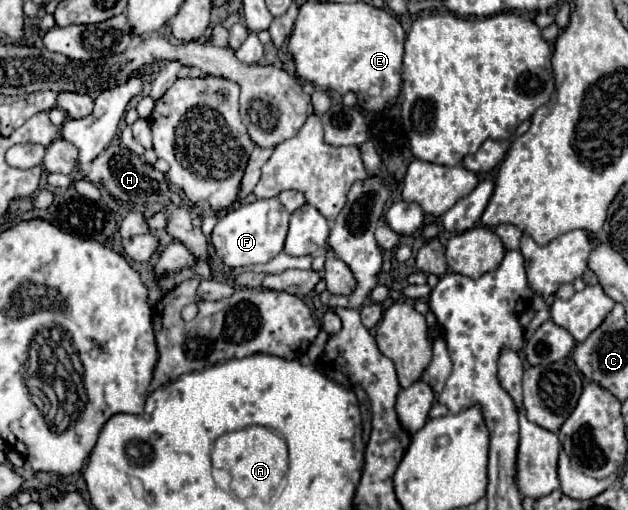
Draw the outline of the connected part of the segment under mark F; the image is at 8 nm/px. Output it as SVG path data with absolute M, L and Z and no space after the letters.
M259 198L251 204L243 204L239 208L229 210L225 216L219 218L217 226L213 228L213 248L217 258L227 268L249 266L249 264L267 264L273 260L285 244L287 226L291 214L279 204L277 198Z

